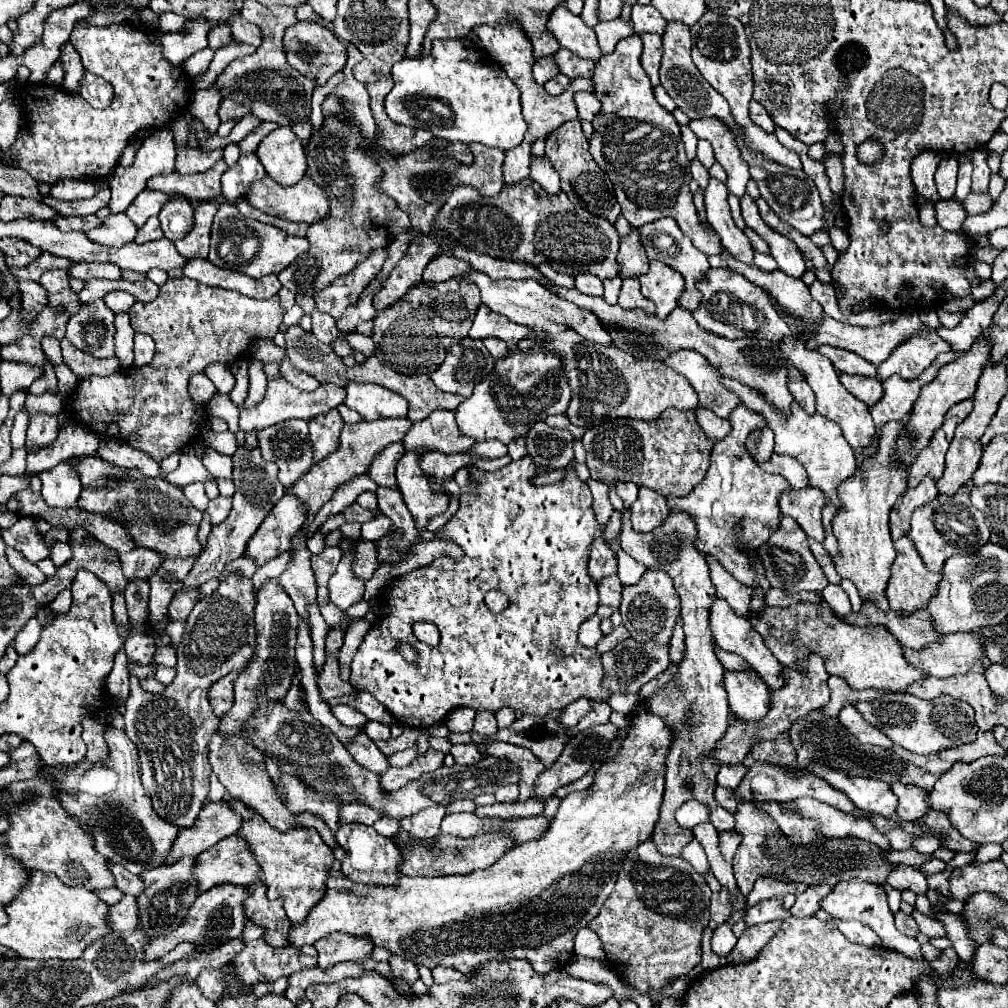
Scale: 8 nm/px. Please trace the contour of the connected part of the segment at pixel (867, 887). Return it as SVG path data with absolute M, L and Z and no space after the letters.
M848 880L848 882L838 882L834 886L834 890L830 892L830 896L824 896L824 902L820 902L820 908L830 914L832 918L838 918L838 920L858 920L862 922L864 926L870 926L880 938L882 938L882 946L884 948L890 948L890 950L896 950L896 952L902 952L906 954L908 958L912 960L922 960L922 952L920 952L920 944L916 938L908 938L904 934L900 934L894 926L894 916L888 908L888 902L886 902L886 892L882 886L878 884L870 884L870 882L862 882L862 880Z

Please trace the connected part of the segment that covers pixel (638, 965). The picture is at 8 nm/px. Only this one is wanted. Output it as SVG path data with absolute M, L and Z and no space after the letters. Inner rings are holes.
M646 840L646 844L628 850L614 892L608 896L606 904L588 924L588 928L592 928L600 936L606 958L614 966L614 970L640 992L652 988L652 994L656 996L668 980L688 974L700 962L702 930L710 922L710 894L712 892L704 876L698 874L686 860L678 856L664 856L658 852L652 840Z

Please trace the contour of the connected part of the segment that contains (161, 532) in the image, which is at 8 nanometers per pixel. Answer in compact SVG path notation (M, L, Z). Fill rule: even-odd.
M124 468L124 472L128 472L124 484L118 486L112 484L112 488L98 488L98 490L82 488L78 508L98 514L108 514L114 508L124 508L128 518L124 518L120 524L128 530L136 546L158 550L166 554L166 558L178 558L178 556L188 558L200 554L200 544L196 540L196 534L202 514L198 508L192 508L192 504L188 504L182 490L166 480L148 478L138 468ZM132 510L134 510L134 518L130 514Z

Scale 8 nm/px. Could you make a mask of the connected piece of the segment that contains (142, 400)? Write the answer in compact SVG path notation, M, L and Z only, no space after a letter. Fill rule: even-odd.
M186 276L168 280L160 286L154 302L134 304L130 324L136 332L150 334L156 342L156 356L150 364L130 370L126 376L92 376L82 380L74 390L68 412L74 422L86 424L100 436L128 440L134 448L144 450L156 462L188 446L200 434L206 412L196 408L188 398L188 378L212 362L230 364L234 358L248 358L250 344L258 338L274 338L282 324L284 310L278 296L254 300L240 292L204 286ZM138 324L144 330L138 330Z

